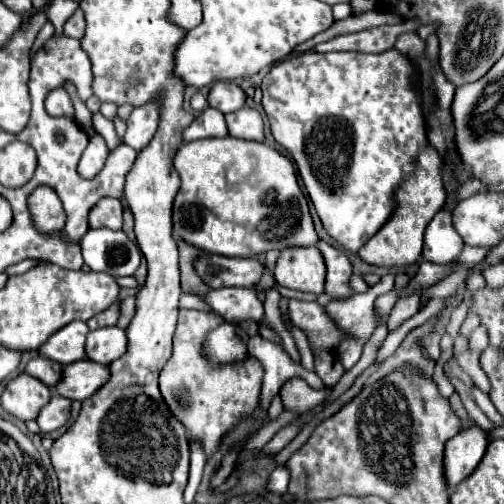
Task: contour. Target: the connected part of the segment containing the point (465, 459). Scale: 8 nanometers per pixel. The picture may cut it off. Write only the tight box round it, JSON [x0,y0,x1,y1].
[444,427,488,487]

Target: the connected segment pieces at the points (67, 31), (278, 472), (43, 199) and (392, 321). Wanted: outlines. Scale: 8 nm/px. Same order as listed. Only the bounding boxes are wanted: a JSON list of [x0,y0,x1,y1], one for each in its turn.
[[64,9,86,39],[266,467,288,497],[28,187,66,233],[388,291,422,331]]

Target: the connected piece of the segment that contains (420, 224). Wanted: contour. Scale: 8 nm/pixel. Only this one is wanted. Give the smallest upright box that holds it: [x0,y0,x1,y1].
[358,145,446,267]

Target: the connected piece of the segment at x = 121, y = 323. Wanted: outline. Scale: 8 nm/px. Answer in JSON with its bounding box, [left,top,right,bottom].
[118,297,136,329]

